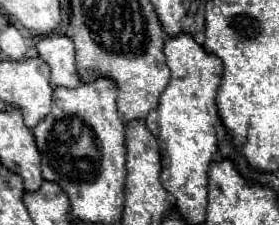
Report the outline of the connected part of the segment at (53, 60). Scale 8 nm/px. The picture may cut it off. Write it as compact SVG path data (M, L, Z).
M61 34L41 36L41 40L37 42L37 52L51 68L53 86L75 88L81 84L81 78L75 68L73 40L69 36L61 36Z

